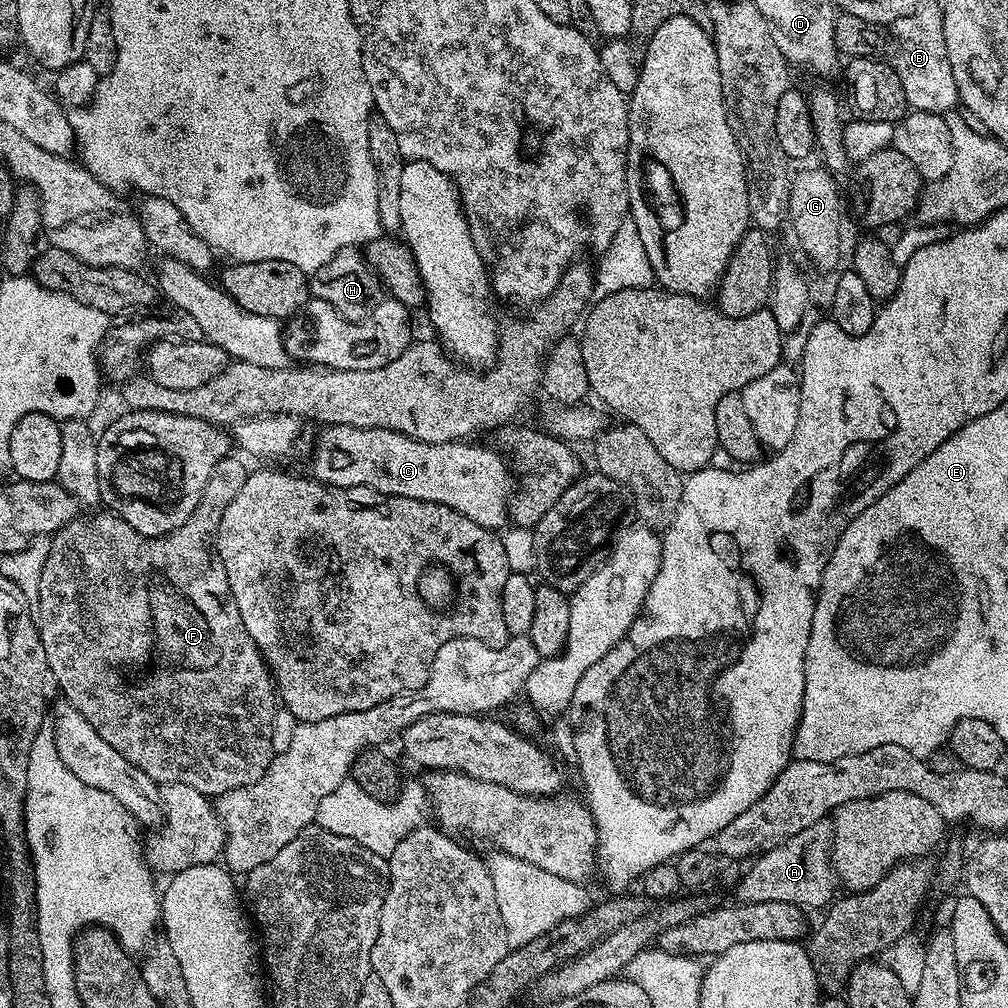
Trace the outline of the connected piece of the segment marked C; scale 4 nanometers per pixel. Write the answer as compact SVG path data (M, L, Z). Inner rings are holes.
M330 424L319 431L320 437L312 448L310 476L321 484L330 488L369 488L387 496L450 506L450 510L458 510L458 514L483 528L500 530L509 523L508 501L514 491L514 472L495 447L472 444L476 442L418 442L394 430L355 428L349 424Z

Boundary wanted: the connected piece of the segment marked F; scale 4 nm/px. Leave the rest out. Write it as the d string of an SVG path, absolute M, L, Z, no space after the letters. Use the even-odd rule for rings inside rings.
M229 454L222 458L222 462L218 462L218 466L214 466L214 470L208 479L206 490L202 494L202 498L198 502L198 506L194 510L194 514L190 514L190 518L186 518L186 522L182 522L182 526L178 526L173 532L168 532L164 536L143 536L134 531L121 516L117 516L107 510L100 510L97 516L92 516L89 520L77 518L68 523L64 528L60 528L51 537L48 544L48 557L46 558L46 566L42 566L42 578L40 579L40 599L38 601L38 615L35 617L34 623L36 629L40 631L42 638L42 646L46 650L46 662L48 663L48 671L51 679L56 680L56 684L60 687L60 692L67 703L74 706L74 710L78 710L78 714L82 714L82 718L86 718L86 722L90 722L90 726L94 726L94 730L105 740L110 742L110 746L114 746L114 750L118 750L118 754L122 754L122 758L126 758L126 762L130 762L138 770L142 770L142 774L150 774L150 778L154 778L154 782L161 786L165 784L173 784L174 782L182 782L186 786L194 786L194 790L198 790L204 796L215 798L226 794L230 790L238 790L250 786L254 782L258 782L258 778L262 778L268 773L268 767L272 765L272 727L276 721L278 711L278 693L274 687L274 681L268 671L268 665L264 663L263 656L256 649L256 644L250 638L250 634L246 630L246 626L242 622L242 614L238 614L238 606L234 602L234 594L230 590L230 582L226 578L226 570L220 561L220 555L216 552L216 531L222 522L222 514L226 514L226 506L230 506L230 502L234 502L234 494L238 494L238 490L242 490L242 482L246 482L250 471L249 465L246 466L240 460L235 460L235 455Z

